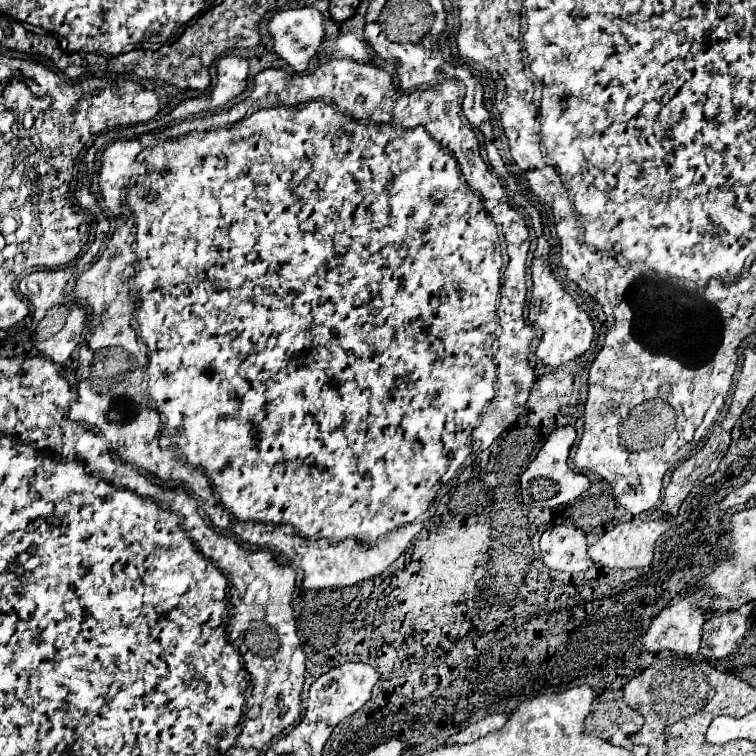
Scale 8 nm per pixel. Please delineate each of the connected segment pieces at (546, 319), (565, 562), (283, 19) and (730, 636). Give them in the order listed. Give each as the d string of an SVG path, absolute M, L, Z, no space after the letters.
M538 238L538 246L534 250L534 260L530 266L532 282L534 282L530 308L540 308L538 318L534 320L534 324L542 330L542 338L536 348L536 362L556 368L564 362L570 362L570 360L582 356L590 348L592 338L594 338L594 326L588 318L588 314L576 306L572 296L566 294L564 288L550 274L550 264L548 264L550 254L560 254L560 252L548 250L548 242L544 242L544 238Z
M554 526L540 536L542 562L558 572L582 572L592 566L588 558L586 534L578 528Z
M296 8L296 10L280 10L268 22L268 32L272 36L272 52L284 60L294 72L304 72L308 60L316 56L316 50L324 36L322 14L316 8Z
M716 612L702 628L702 646L698 650L706 660L732 654L748 632L748 618L740 612Z

